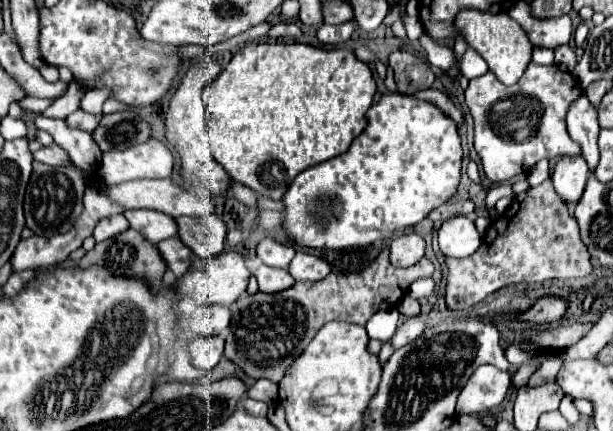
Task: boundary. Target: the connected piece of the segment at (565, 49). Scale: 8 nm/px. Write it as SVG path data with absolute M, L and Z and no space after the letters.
M561 44L559 48L555 48L555 64L559 68L565 68L567 72L573 72L575 62L577 62L575 52L573 52L573 48L569 44Z

